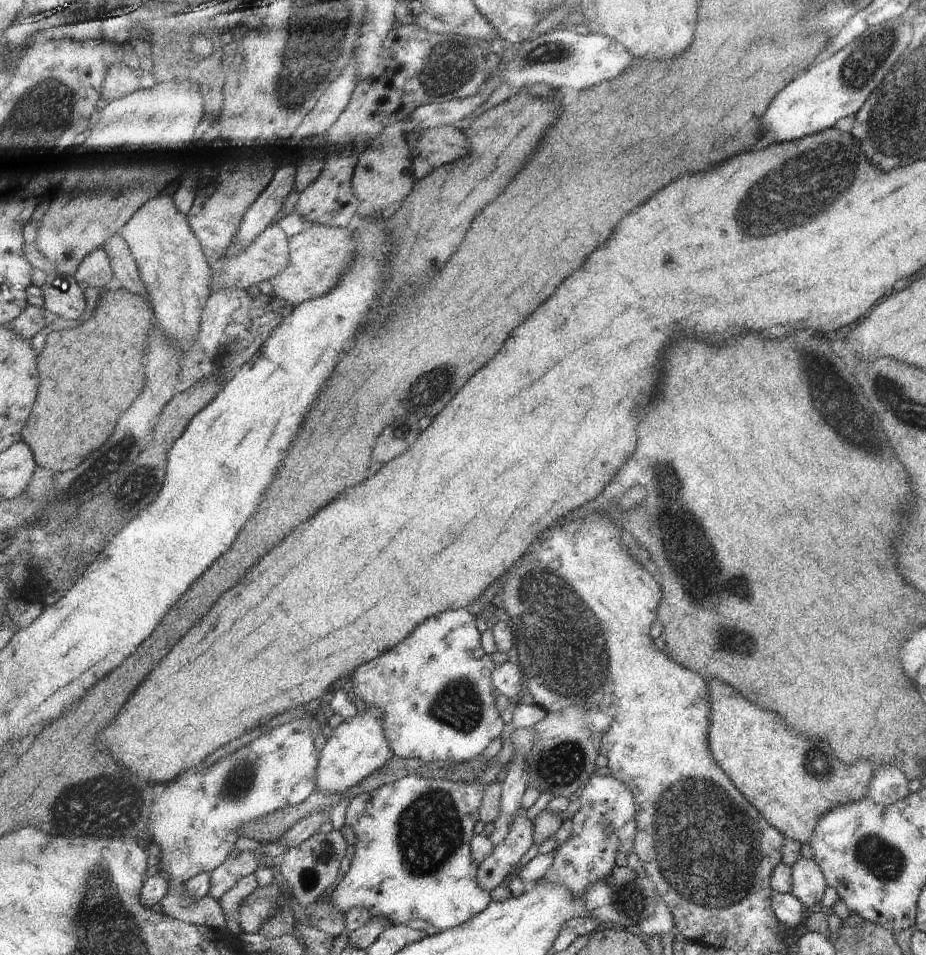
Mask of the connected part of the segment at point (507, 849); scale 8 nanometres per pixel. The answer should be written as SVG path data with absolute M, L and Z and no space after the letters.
M522 812L515 818L507 839L479 866L478 878L483 890L492 894L509 876L516 876L519 862L529 852L533 843L534 822Z

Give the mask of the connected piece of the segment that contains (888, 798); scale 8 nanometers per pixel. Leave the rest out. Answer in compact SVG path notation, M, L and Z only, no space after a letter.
M873 766L872 777L867 787L867 796L876 805L889 806L909 794L907 782L904 774L894 766Z

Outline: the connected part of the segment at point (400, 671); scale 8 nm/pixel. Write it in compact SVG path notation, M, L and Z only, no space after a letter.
M449 610L429 618L395 650L389 650L381 658L361 666L353 674L355 697L363 698L368 707L379 706L383 710L387 720L387 738L394 754L425 762L435 762L437 758L469 762L480 757L495 738L500 738L505 724L497 710L492 678L497 664L485 653L481 638L477 620L469 610Z

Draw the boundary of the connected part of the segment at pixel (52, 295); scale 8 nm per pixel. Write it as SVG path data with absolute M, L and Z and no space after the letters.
M74 277L67 278L69 288L66 291L60 290L53 284L44 283L41 286L44 297L44 308L57 314L59 318L65 316L69 320L77 320L83 316L87 300L83 294L83 287L75 281Z

